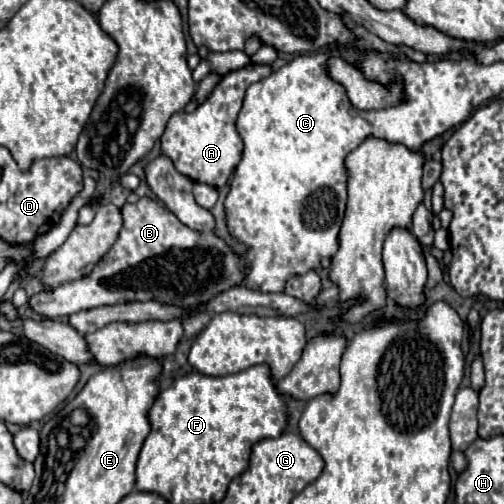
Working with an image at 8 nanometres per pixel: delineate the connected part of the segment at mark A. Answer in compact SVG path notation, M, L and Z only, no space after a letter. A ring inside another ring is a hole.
M249 64L245 68L233 70L221 78L221 82L215 86L211 96L199 104L195 112L177 112L171 116L167 122L167 128L161 136L161 152L169 156L175 164L175 168L191 178L193 182L203 182L209 186L223 186L235 166L239 164L243 156L243 140L237 134L235 122L237 116L243 108L243 98L247 88L253 82L259 82L271 74L271 66L261 66L261 64Z

